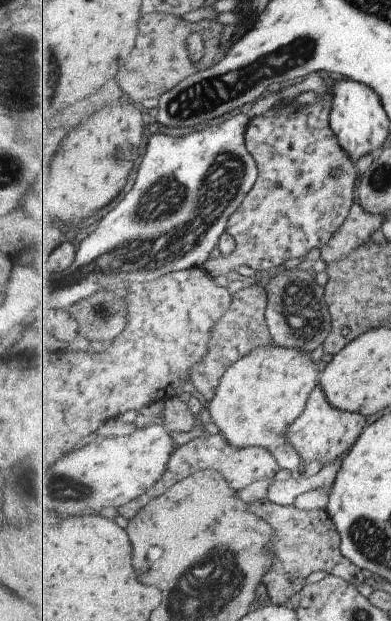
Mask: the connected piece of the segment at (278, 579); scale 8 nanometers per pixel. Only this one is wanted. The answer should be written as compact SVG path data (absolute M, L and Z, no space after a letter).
M269 498L251 503L251 505L253 512L272 523L278 531L271 543L271 550L274 551L276 560L264 579L273 603L285 604L299 591L303 592L303 589L307 587L307 579L315 571L328 571L332 575L348 579L357 586L365 581L365 571L359 573L359 566L342 552L342 535L336 520L327 509L299 509L294 504L284 506Z

